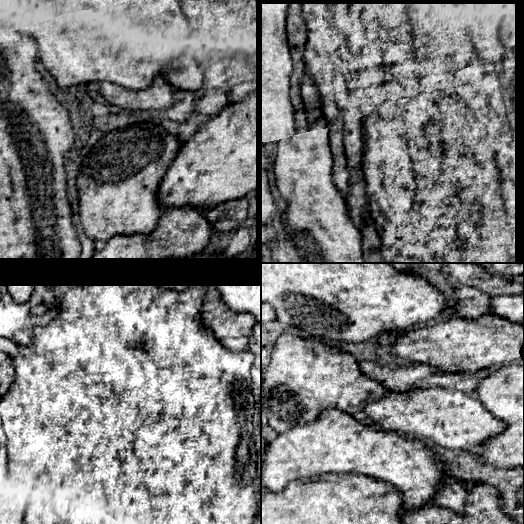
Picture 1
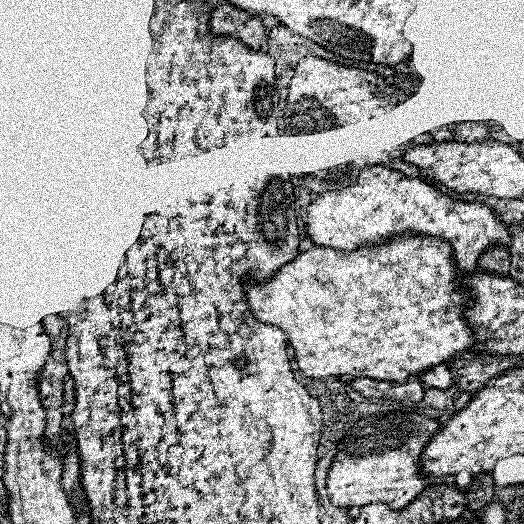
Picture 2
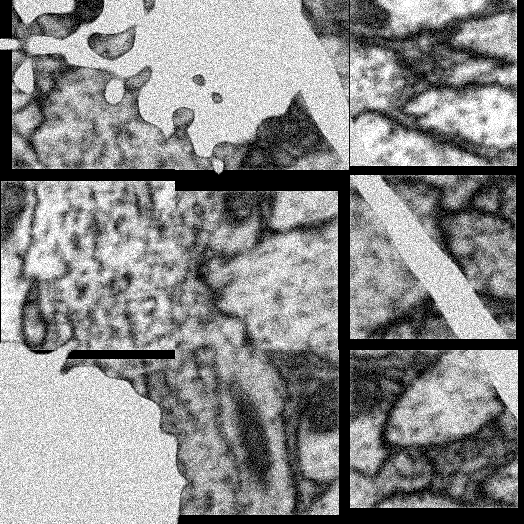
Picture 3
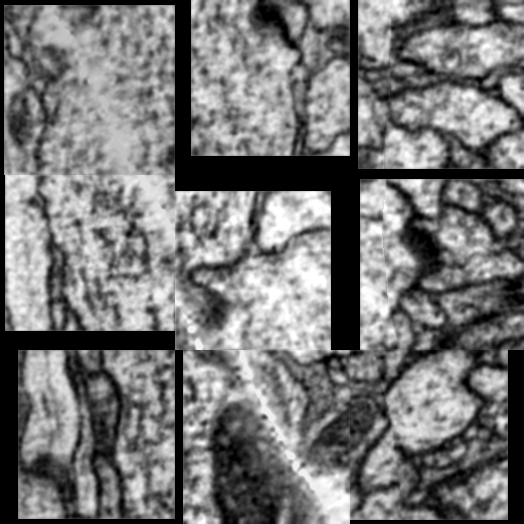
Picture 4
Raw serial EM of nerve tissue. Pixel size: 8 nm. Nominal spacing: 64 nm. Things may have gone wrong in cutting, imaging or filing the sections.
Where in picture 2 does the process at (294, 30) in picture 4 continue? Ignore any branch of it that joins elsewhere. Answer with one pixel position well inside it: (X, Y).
(227, 21)

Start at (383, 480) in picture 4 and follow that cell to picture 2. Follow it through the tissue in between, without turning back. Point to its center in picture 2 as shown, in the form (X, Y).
(506, 420)

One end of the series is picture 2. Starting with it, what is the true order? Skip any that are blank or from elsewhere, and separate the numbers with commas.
2, 3, 1, 4

